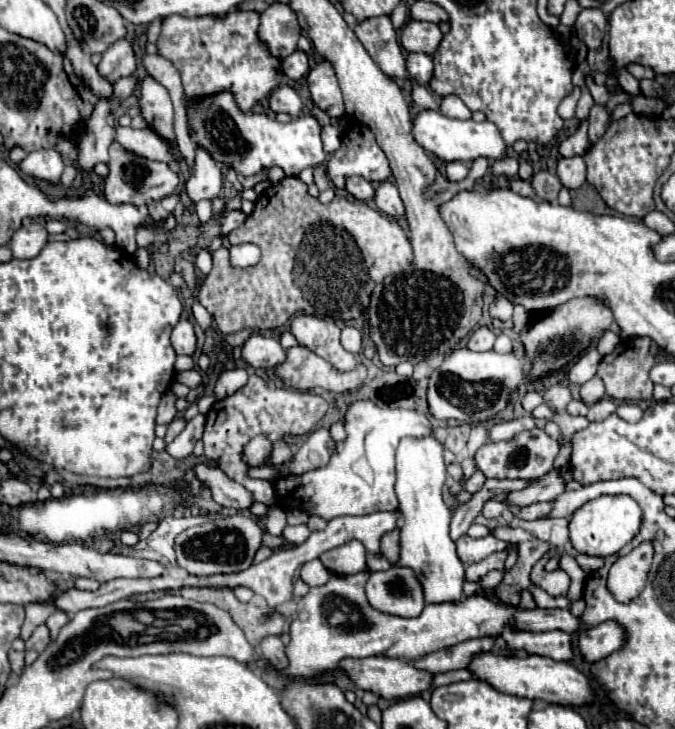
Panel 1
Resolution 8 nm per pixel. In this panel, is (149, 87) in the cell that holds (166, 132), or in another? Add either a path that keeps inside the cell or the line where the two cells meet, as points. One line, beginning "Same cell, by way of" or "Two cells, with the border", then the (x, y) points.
Same cell, by way of (166, 130)

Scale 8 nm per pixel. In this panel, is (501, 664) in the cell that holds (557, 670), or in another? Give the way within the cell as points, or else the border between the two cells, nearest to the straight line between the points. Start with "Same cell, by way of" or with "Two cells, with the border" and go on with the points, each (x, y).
Same cell, by way of (513, 672)

